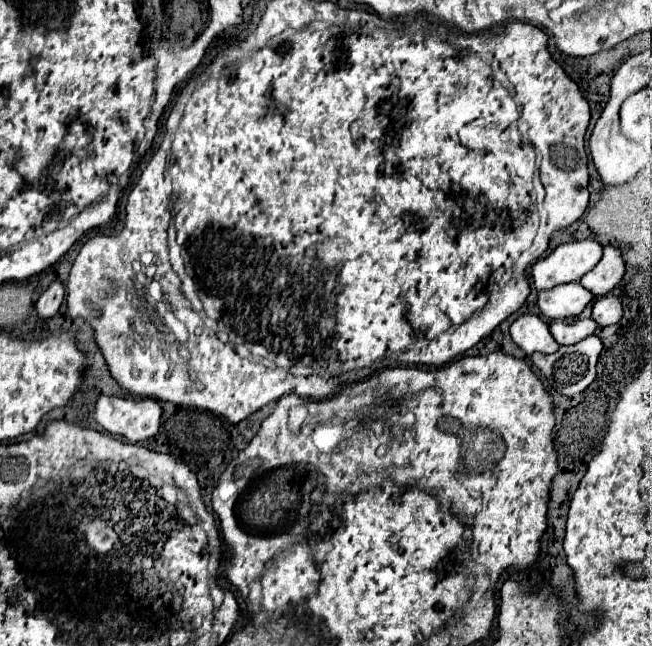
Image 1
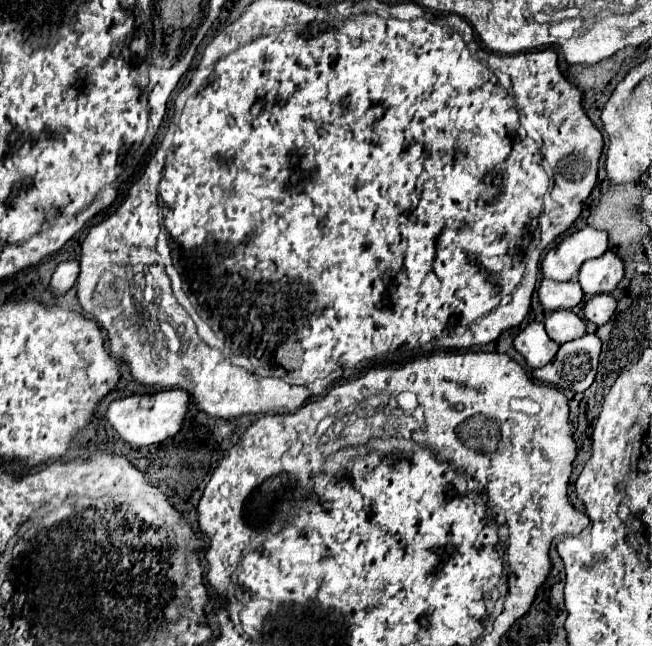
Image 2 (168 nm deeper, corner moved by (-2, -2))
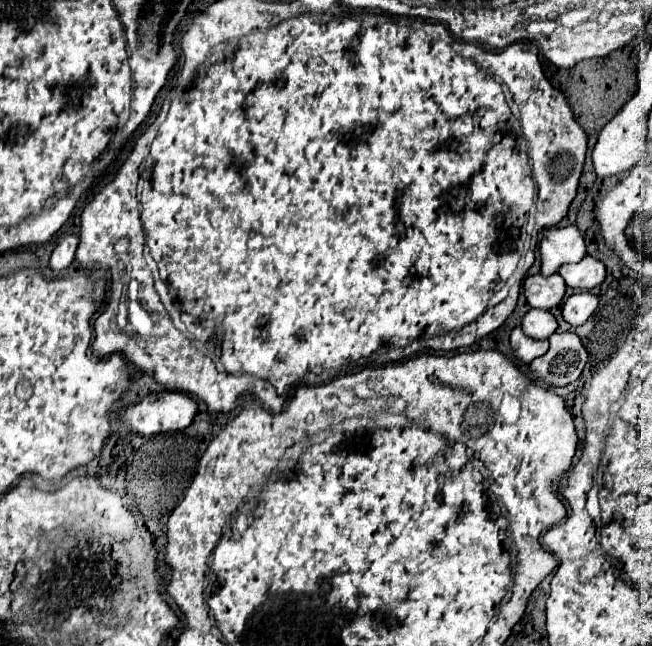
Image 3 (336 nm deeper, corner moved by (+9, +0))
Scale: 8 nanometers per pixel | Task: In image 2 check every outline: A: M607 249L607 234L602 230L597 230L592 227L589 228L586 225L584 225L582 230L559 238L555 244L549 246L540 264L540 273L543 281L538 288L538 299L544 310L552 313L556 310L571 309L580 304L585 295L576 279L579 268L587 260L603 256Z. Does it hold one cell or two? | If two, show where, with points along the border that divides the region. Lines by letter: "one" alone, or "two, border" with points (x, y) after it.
A: two, border (541, 277), (544, 276), (555, 281), (575, 279)

